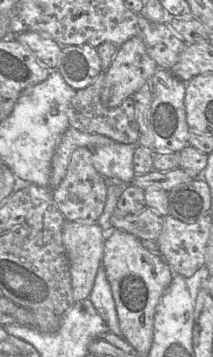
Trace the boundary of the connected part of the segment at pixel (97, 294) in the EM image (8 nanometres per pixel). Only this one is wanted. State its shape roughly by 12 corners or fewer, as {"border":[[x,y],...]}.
{"border":[[102,262],[88,298],[121,335],[115,301]]}

